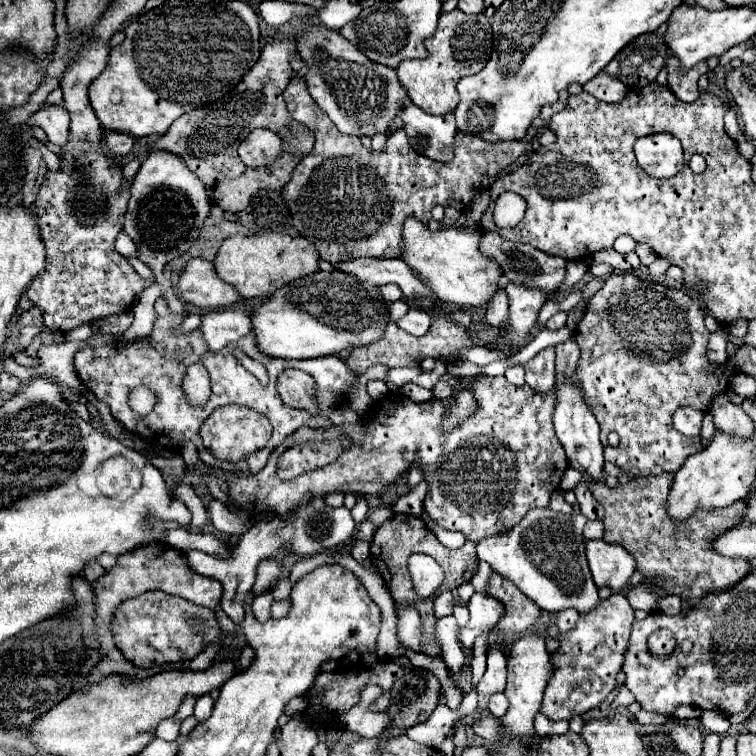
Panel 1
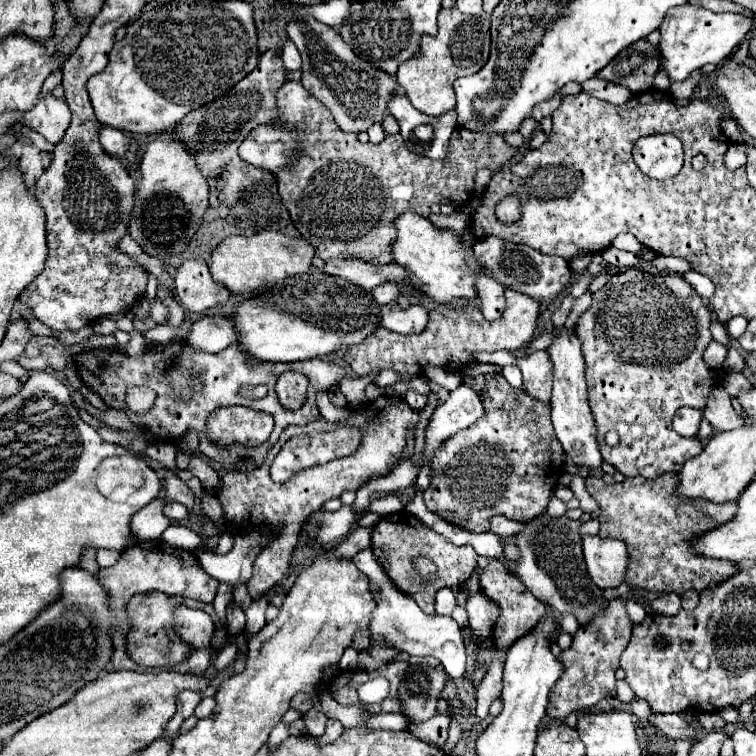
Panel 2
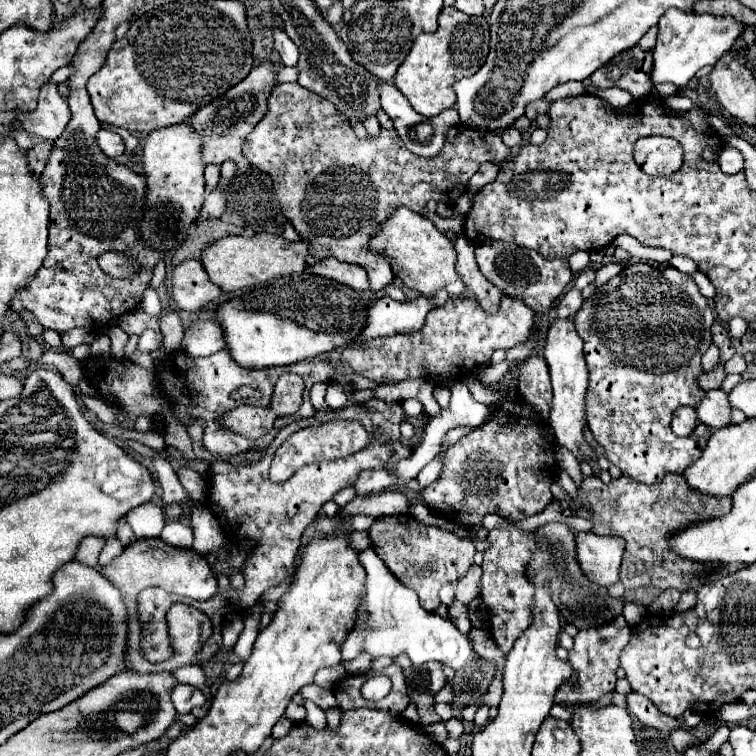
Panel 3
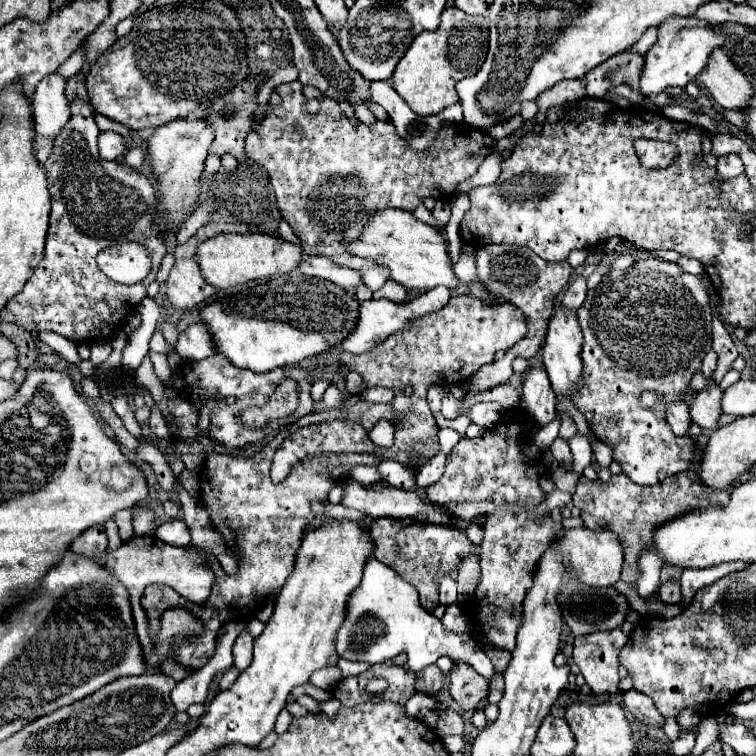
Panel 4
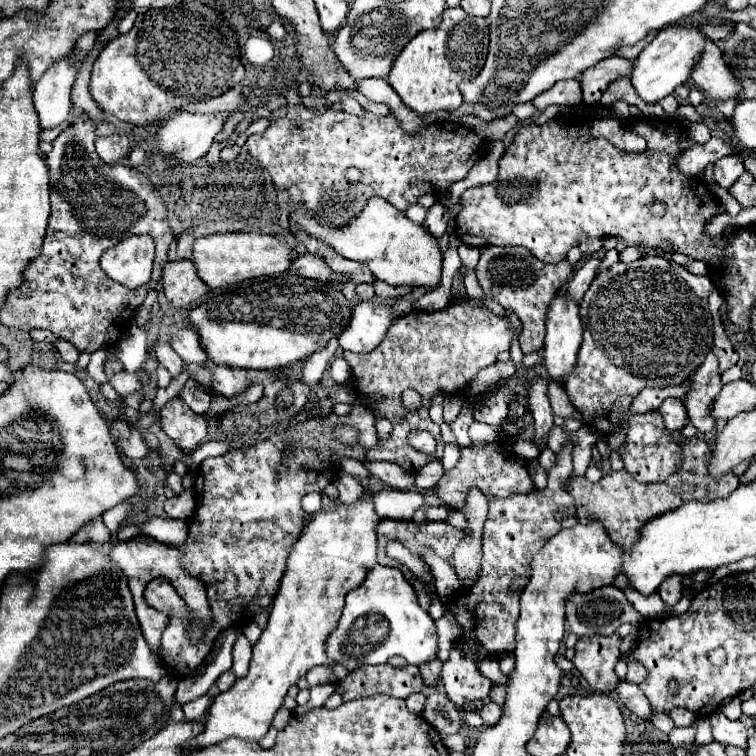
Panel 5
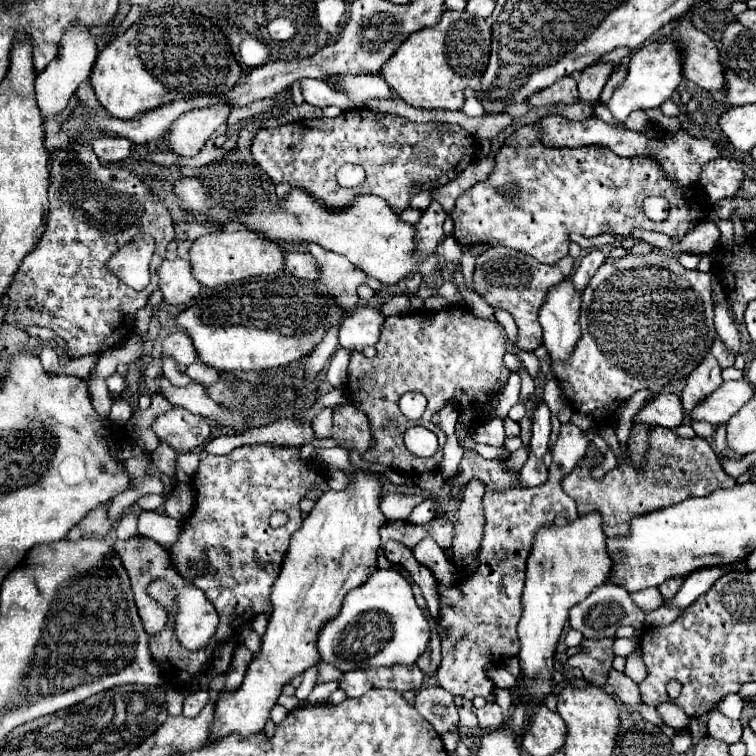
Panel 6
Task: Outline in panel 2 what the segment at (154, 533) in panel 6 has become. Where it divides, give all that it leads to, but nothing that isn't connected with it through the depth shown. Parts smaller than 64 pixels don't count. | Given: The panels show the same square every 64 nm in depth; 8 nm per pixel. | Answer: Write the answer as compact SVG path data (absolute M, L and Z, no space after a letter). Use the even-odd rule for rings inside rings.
M174 524L170 528L164 530L162 534L162 540L174 548L180 548L180 550L188 550L188 552L194 552L196 548L206 548L210 550L210 544L196 532L192 532L190 528L182 526L182 524Z

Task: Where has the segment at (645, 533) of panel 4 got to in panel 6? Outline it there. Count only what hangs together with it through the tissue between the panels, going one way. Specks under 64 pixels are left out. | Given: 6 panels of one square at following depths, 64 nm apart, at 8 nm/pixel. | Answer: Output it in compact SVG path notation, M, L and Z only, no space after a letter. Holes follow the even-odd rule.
M654 428L650 432L650 452L644 470L632 468L632 464L626 460L628 458L624 452L624 462L620 466L608 470L600 480L594 480L590 476L592 460L586 458L584 464L568 474L562 482L564 492L576 500L580 516L590 512L598 512L602 516L602 528L606 536L628 536L630 520L634 516L678 504L692 496L708 496L716 488L736 486L736 480L722 470L718 456L704 438L680 438L668 428Z

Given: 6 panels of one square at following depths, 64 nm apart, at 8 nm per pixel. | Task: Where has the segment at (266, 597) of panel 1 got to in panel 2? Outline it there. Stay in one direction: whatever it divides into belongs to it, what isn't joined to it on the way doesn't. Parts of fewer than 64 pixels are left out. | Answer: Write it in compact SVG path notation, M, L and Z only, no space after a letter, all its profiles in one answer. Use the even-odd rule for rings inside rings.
M258 598L250 604L250 608L246 610L246 638L252 636L254 632L258 632L264 624L266 624L266 606L270 604L268 598Z

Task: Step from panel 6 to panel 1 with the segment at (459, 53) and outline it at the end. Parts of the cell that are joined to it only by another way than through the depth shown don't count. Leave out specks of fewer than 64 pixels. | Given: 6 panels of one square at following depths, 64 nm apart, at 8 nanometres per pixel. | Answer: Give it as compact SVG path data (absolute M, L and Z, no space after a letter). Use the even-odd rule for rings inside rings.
M452 10L448 14L440 14L440 24L432 38L428 38L426 48L430 52L424 60L404 60L398 66L398 78L402 86L408 90L410 100L428 114L440 116L456 110L460 96L456 92L456 84L460 78L468 74L480 72L492 54L492 28L484 14L464 14L462 10Z

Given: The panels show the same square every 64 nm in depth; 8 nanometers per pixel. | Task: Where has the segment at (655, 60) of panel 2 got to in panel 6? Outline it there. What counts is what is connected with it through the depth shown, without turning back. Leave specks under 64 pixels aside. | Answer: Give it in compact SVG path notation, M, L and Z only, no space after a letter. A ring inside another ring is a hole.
M598 62L594 66L588 66L578 76L577 86L580 90L580 98L588 104L596 104L599 101L604 84L608 82L608 78L614 70L616 70L614 62Z

